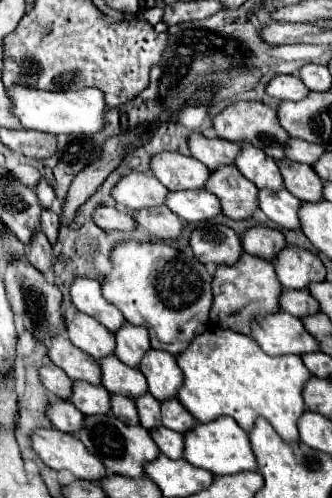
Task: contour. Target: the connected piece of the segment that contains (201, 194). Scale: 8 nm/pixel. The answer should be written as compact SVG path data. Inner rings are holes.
M200 189L200 191L170 191L166 197L166 205L188 223L206 223L220 215L220 201L216 195Z

